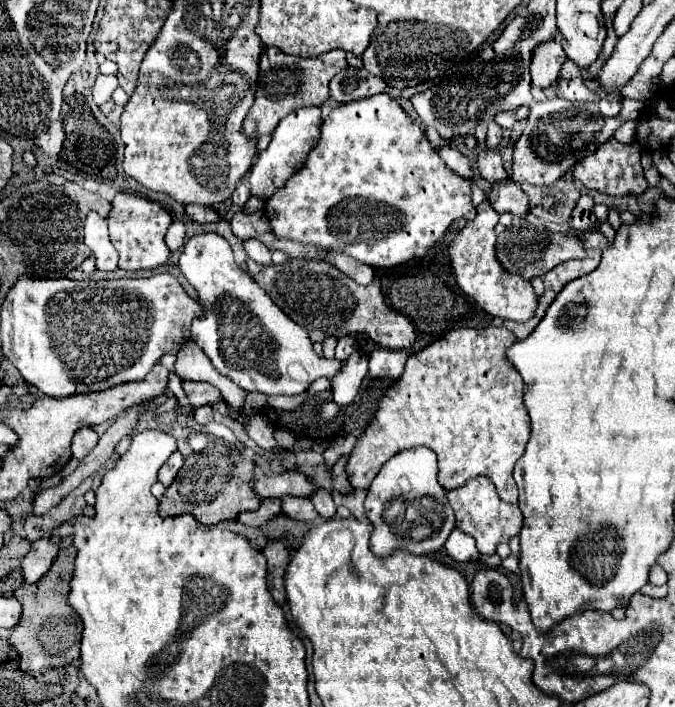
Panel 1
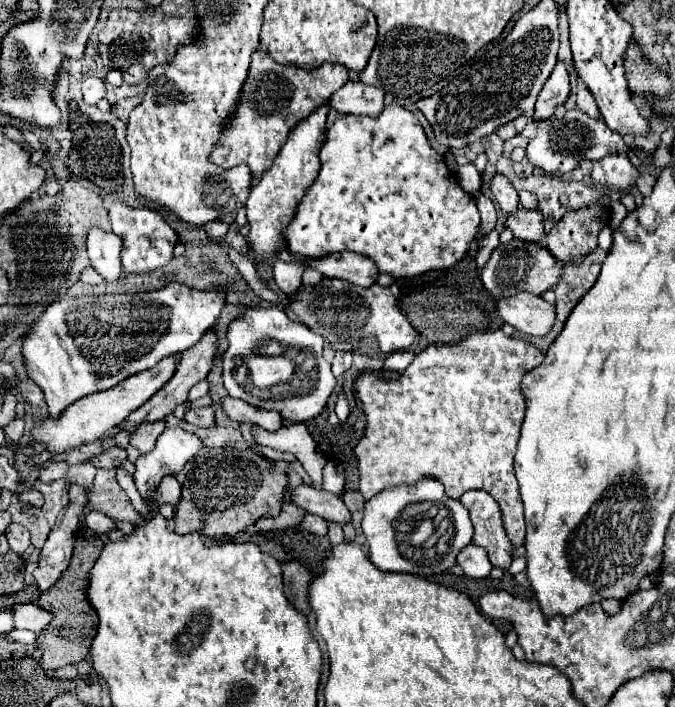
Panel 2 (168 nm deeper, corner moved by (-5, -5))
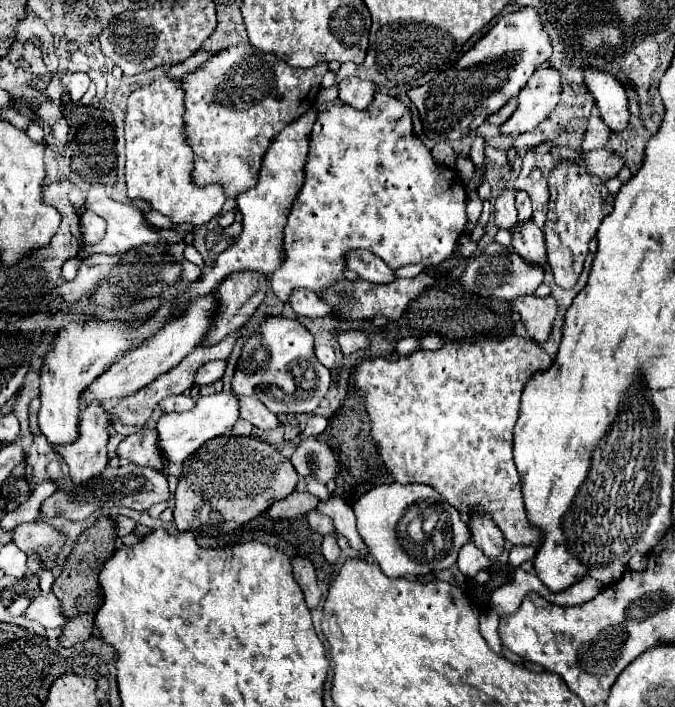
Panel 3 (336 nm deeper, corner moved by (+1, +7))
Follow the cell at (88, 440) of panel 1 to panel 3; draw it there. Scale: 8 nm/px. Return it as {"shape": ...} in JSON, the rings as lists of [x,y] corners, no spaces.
{"shape":[[[141,428],[127,436],[119,444],[117,454],[137,466],[149,466],[159,472],[167,468],[167,464],[163,464],[163,456],[159,456],[159,436],[155,436],[155,428]]]}

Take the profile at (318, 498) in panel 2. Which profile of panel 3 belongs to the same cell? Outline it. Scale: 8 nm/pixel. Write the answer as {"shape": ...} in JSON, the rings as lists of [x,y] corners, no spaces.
{"shape":[[[331,496],[327,502],[319,502],[317,510],[323,512],[323,514],[327,514],[333,520],[335,530],[349,540],[349,546],[355,548],[361,554],[361,558],[367,558],[367,546],[365,546],[363,538],[357,532],[353,508],[343,498]]]}

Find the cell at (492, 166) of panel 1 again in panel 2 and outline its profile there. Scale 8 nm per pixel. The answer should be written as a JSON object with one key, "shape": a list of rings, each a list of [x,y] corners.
{"shape":[[[497,172],[491,180],[491,192],[495,196],[495,202],[499,204],[499,208],[505,212],[505,214],[511,214],[519,208],[519,196],[517,196],[517,190],[513,188],[513,184],[509,182],[509,178],[501,172]]]}

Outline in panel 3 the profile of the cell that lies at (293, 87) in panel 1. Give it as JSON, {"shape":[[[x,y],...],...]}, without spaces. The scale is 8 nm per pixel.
{"shape":[[[249,42],[235,44],[213,54],[205,64],[181,78],[185,92],[185,136],[193,148],[193,182],[197,186],[219,184],[225,190],[227,198],[237,198],[241,192],[247,192],[257,184],[259,168],[263,154],[271,140],[293,120],[303,116],[309,108],[315,106],[321,80],[327,74],[327,62],[319,62],[313,68],[291,68],[273,54],[257,50]]]}

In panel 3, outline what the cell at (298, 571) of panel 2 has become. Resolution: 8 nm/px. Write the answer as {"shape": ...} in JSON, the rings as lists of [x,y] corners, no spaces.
{"shape":[[[293,558],[291,564],[293,564],[293,576],[295,576],[297,584],[301,586],[303,594],[305,594],[307,606],[311,610],[317,608],[319,600],[321,600],[321,590],[317,586],[317,574],[315,574],[313,564],[309,560],[305,560],[305,558]]]}

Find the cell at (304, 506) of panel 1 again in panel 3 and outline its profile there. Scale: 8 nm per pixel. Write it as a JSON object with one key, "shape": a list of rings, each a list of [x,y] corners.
{"shape":[[[313,510],[313,512],[309,512],[307,514],[307,520],[309,520],[309,524],[311,524],[311,528],[315,530],[315,532],[319,532],[319,534],[337,534],[335,532],[335,528],[333,528],[333,522],[331,522],[331,518],[329,516],[325,516],[325,514],[321,514],[321,512],[317,512],[317,510]]]}

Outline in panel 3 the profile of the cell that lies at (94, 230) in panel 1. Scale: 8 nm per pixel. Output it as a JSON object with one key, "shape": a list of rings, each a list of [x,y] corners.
{"shape":[[[85,210],[81,214],[81,232],[83,232],[85,242],[99,242],[105,234],[105,220],[97,216],[95,212]]]}

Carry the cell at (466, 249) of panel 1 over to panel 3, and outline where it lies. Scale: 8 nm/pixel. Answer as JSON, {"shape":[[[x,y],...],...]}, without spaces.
{"shape":[[[523,296],[511,302],[513,310],[521,314],[521,322],[525,324],[529,336],[543,344],[549,340],[553,330],[553,320],[557,316],[557,304],[553,296],[537,298],[537,296]]]}

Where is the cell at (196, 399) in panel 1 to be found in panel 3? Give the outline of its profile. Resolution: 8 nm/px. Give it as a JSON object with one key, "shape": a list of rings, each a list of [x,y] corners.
{"shape":[[[241,396],[239,398],[239,412],[241,418],[251,422],[259,430],[273,430],[279,426],[279,418],[261,404],[261,400],[255,400],[251,396]]]}

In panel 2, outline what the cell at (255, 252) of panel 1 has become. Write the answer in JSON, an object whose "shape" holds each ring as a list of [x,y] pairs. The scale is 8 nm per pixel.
{"shape":[[[277,260],[273,266],[273,280],[285,294],[293,294],[299,288],[301,274],[303,274],[303,266],[297,264],[285,264]]]}

